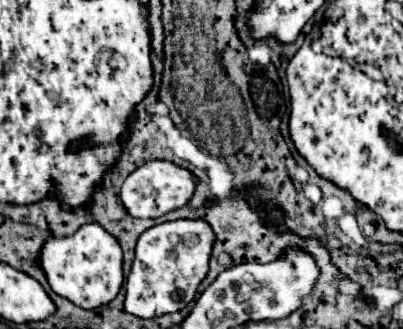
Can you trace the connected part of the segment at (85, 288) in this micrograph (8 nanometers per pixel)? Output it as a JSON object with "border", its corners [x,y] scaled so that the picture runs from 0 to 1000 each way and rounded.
{"border":[[[206,684],[171,720],[122,714],[102,745],[97,805],[127,878],[201,939],[236,939],[280,915],[305,860],[305,763],[251,684]]]}

